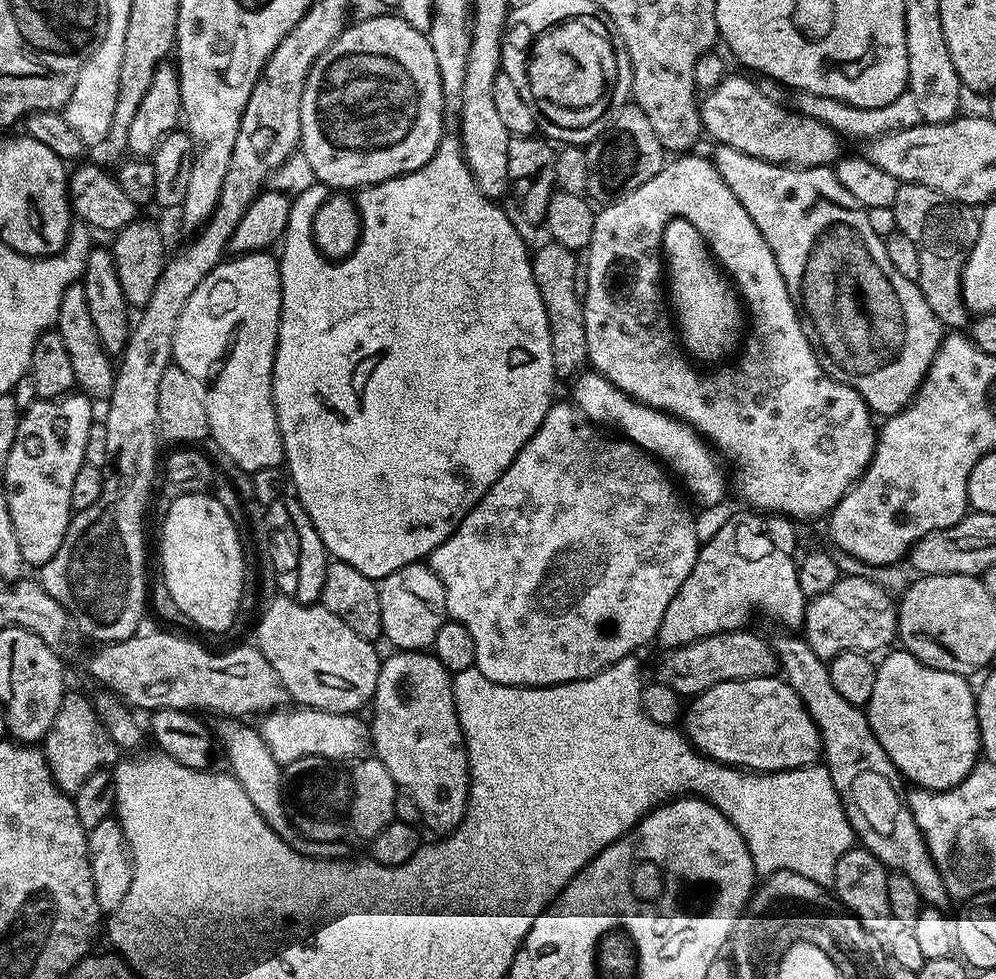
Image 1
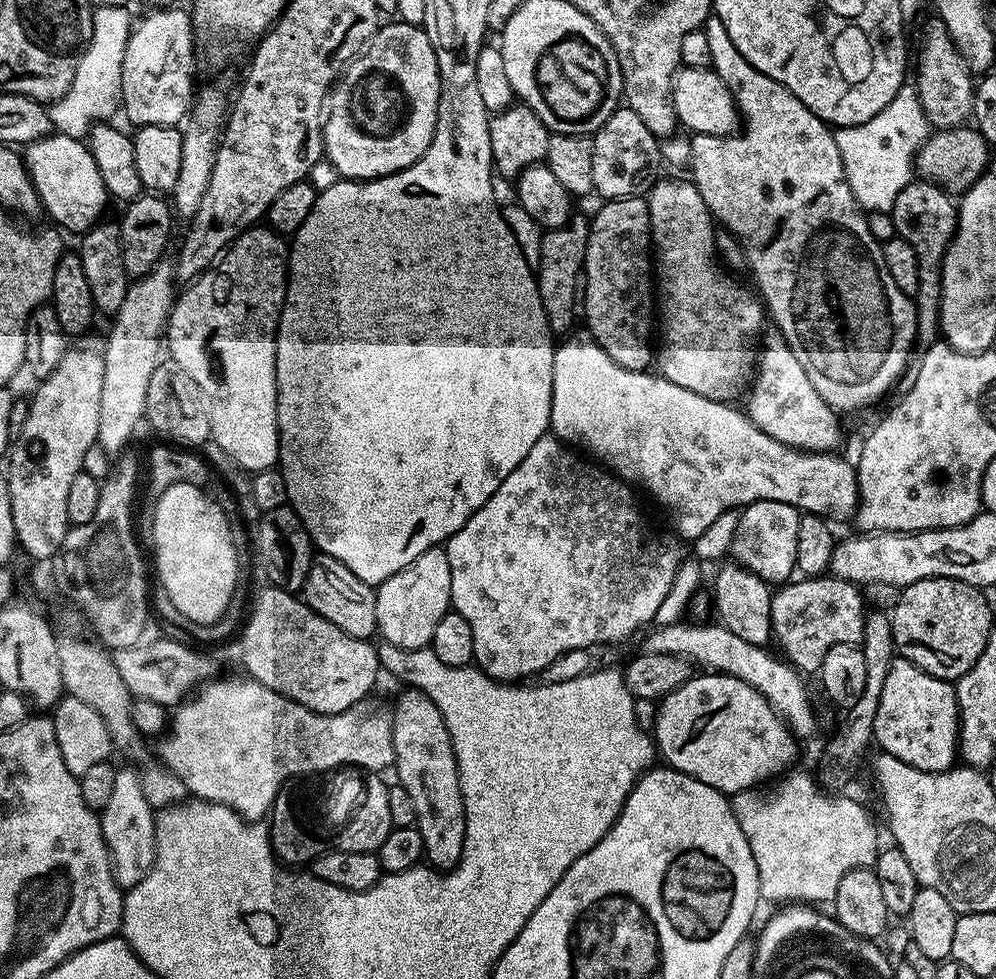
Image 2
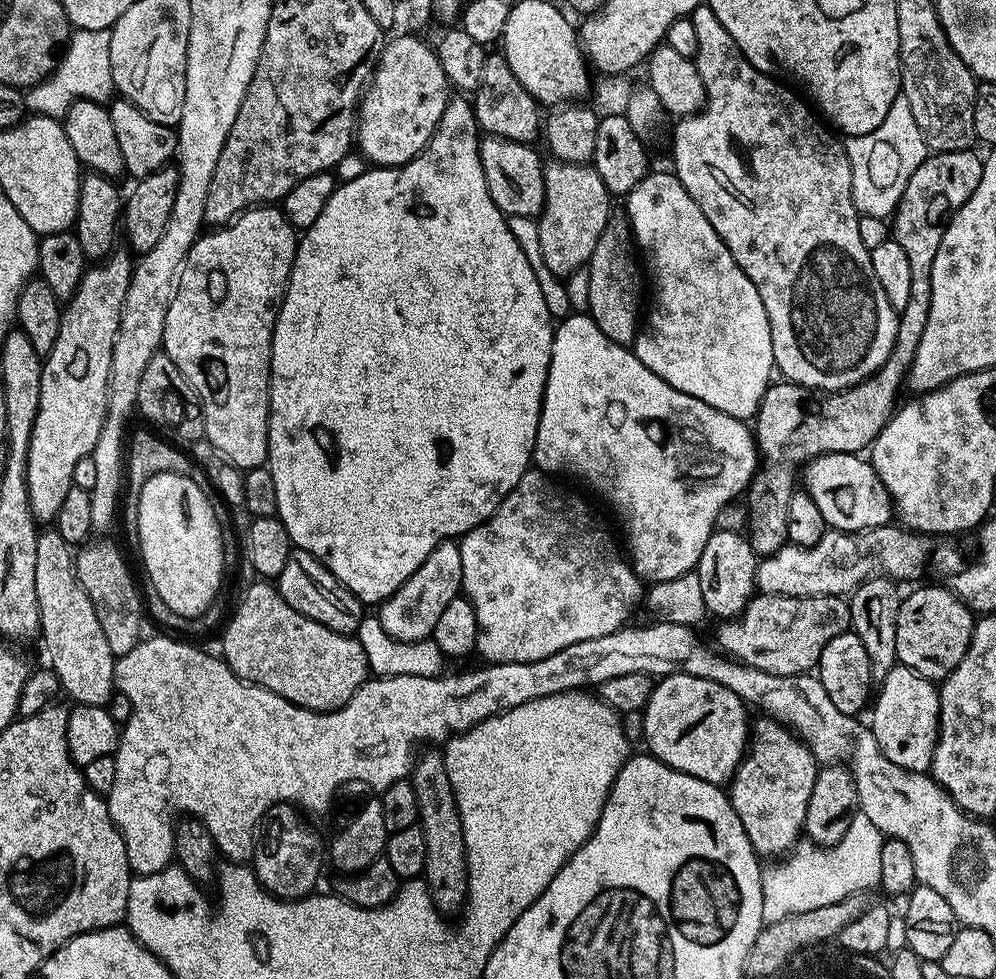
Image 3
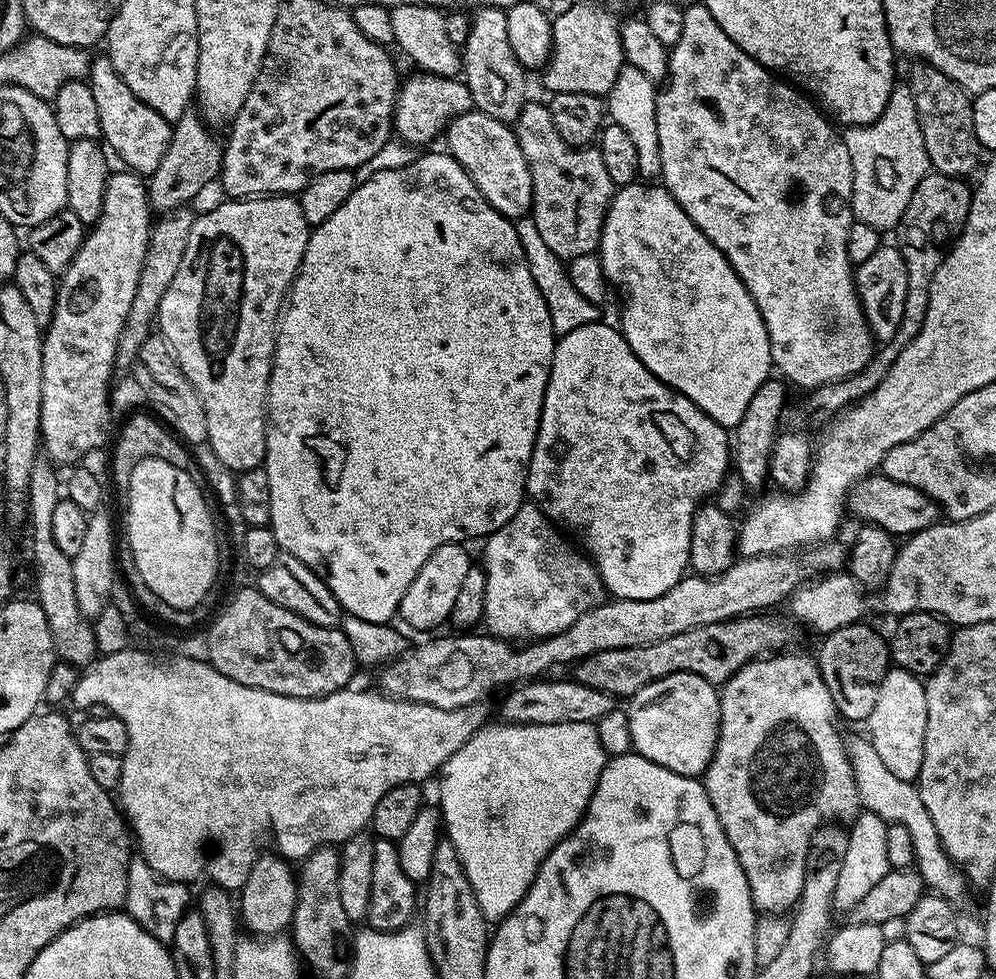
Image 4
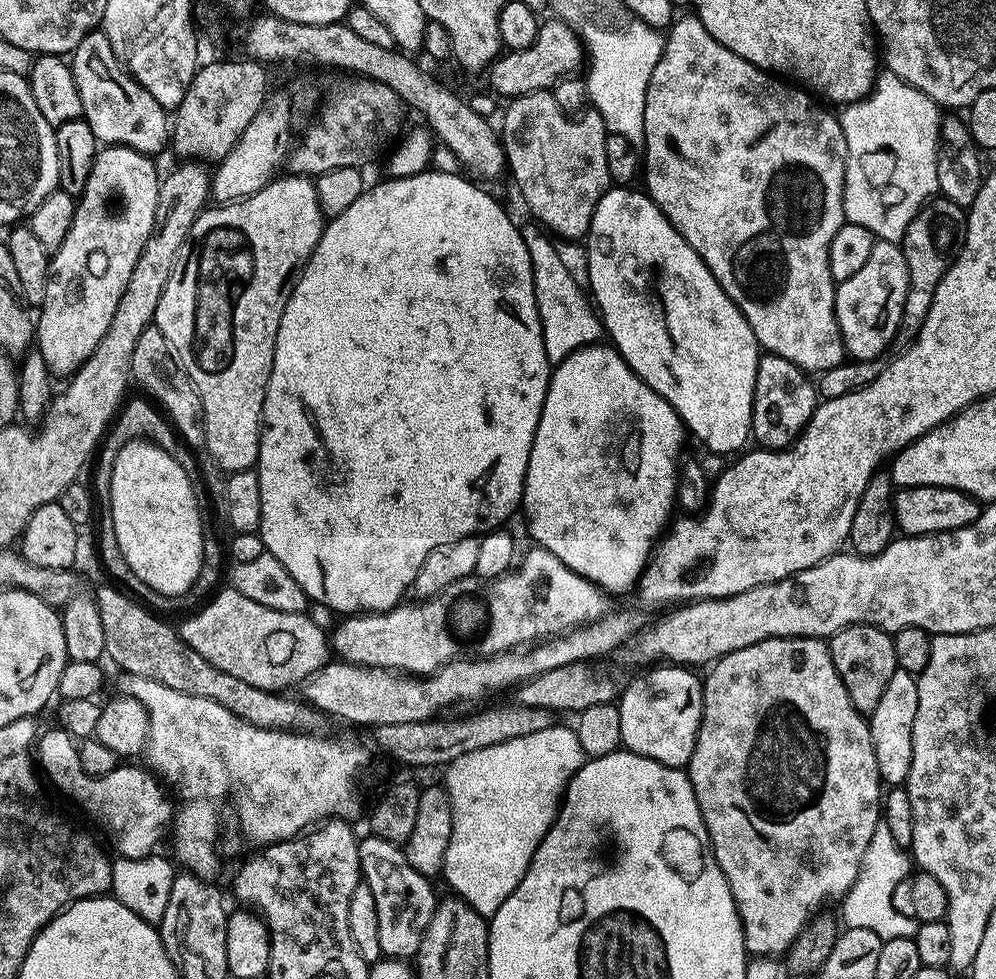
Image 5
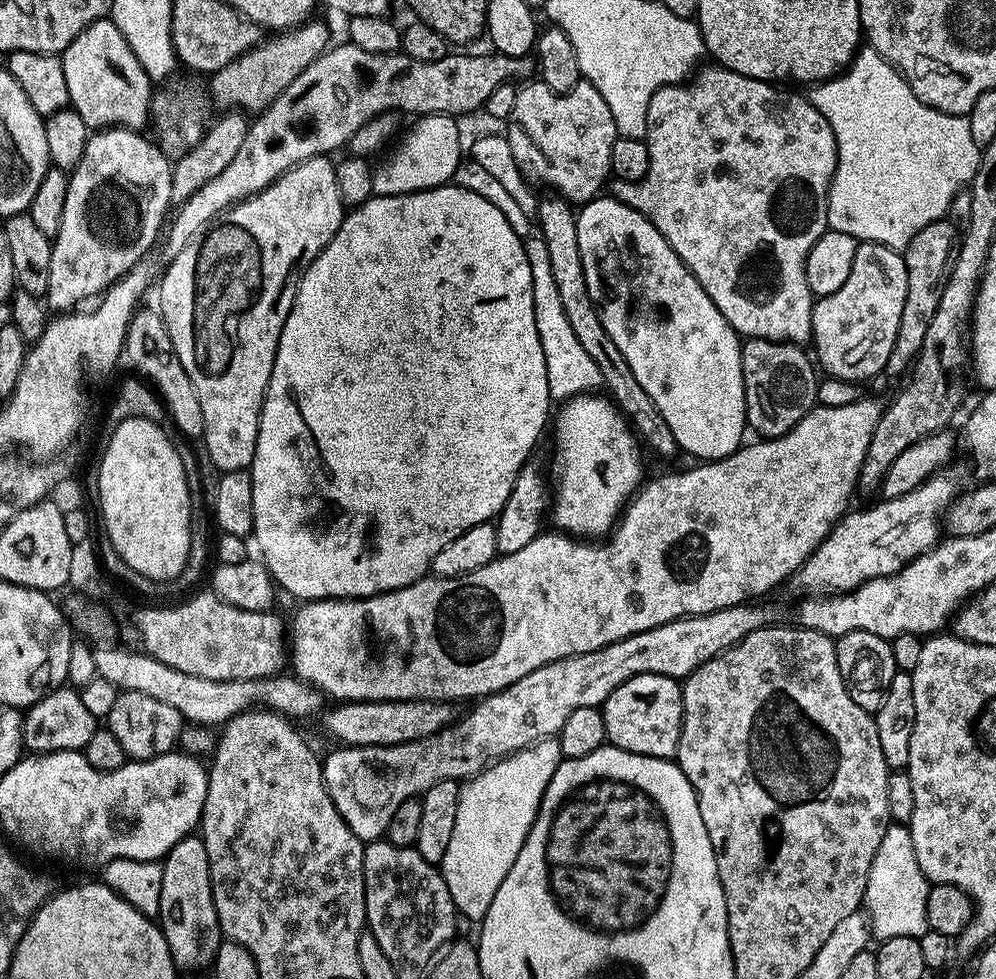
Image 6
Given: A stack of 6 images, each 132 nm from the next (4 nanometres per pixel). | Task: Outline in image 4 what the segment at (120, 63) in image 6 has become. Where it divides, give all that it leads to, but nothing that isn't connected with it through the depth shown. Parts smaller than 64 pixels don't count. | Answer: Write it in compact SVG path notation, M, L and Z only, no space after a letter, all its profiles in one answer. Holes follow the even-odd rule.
M100 54L100 57L93 59L88 66L86 82L94 94L94 102L98 105L98 122L100 123L100 134L103 143L110 149L111 155L121 160L123 167L129 172L139 174L147 178L166 154L166 146L170 146L170 134L172 124L158 110L146 106L126 82L114 70L114 62L110 62L107 54Z

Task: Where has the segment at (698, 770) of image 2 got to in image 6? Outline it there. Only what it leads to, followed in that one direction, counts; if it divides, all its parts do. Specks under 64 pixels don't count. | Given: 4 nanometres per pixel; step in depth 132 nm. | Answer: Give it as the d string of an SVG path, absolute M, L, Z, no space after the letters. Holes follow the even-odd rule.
M658 674L635 676L622 682L622 686L618 686L605 698L602 711L607 743L611 747L643 756L657 756L659 760L675 757L678 750L678 738L682 730L682 688L677 681L671 680L669 676Z

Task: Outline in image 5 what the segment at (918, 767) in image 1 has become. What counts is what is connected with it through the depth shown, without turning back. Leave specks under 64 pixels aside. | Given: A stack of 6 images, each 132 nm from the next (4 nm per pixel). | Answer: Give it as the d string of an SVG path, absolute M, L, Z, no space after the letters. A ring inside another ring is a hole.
M897 668L882 690L878 706L870 714L874 758L878 758L878 774L888 786L900 786L910 774L910 762L914 758L914 717L918 715L918 686L916 676L911 672Z

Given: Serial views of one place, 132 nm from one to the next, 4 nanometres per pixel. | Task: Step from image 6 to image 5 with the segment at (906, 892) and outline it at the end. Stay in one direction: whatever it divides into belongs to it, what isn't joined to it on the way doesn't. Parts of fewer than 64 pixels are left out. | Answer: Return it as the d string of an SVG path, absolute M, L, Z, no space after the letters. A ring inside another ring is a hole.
M881 822L874 826L874 838L870 838L870 846L866 846L864 855L864 866L861 868L854 886L844 896L842 907L844 907L843 923L850 928L865 928L874 930L882 938L889 936L910 936L915 937L917 924L908 920L906 914L898 914L894 910L894 886L902 882L910 871L910 856L905 849L894 842L890 835L890 826ZM909 864L909 865L908 865Z

